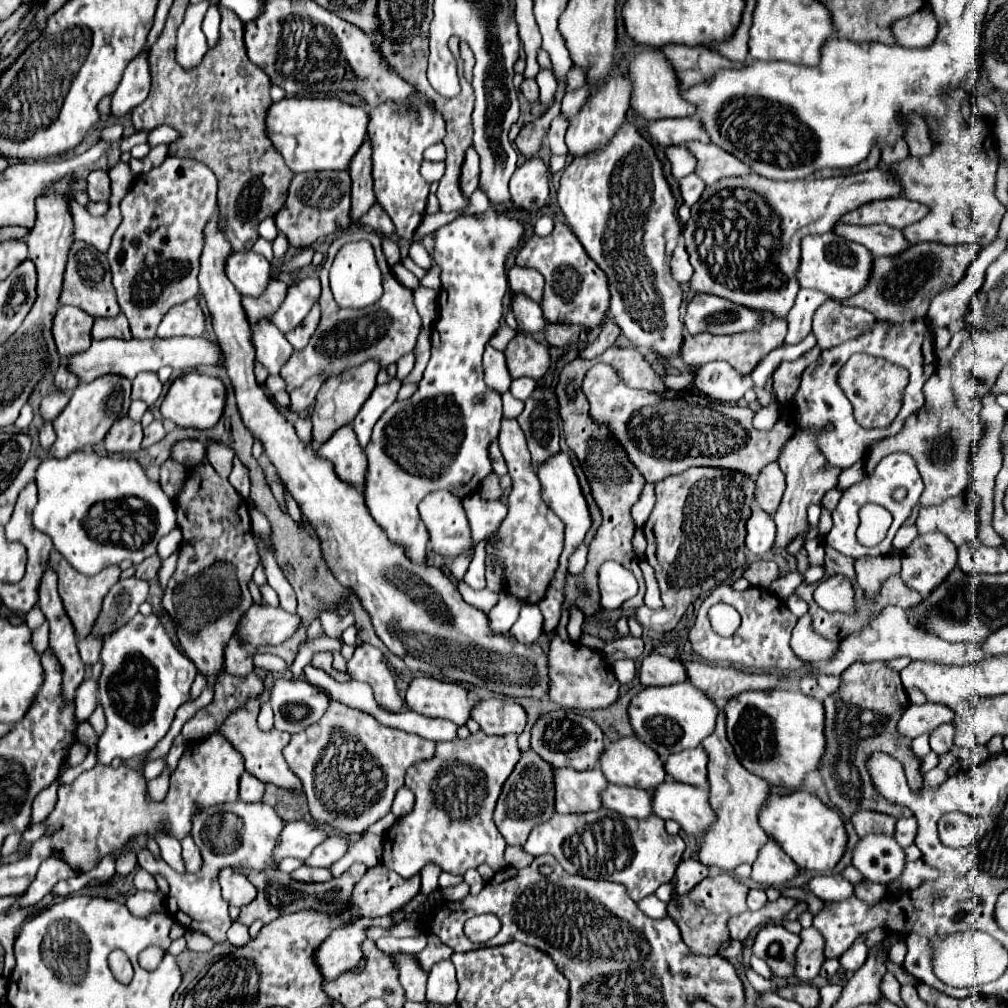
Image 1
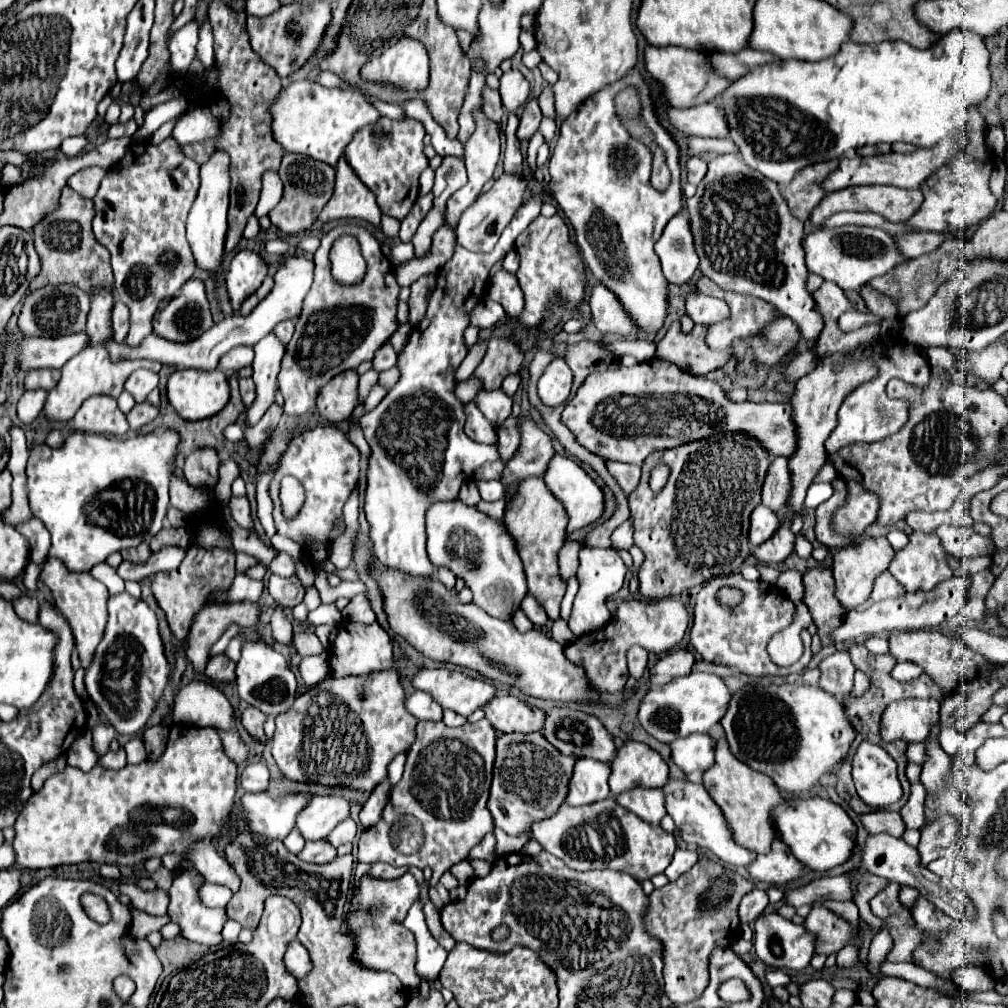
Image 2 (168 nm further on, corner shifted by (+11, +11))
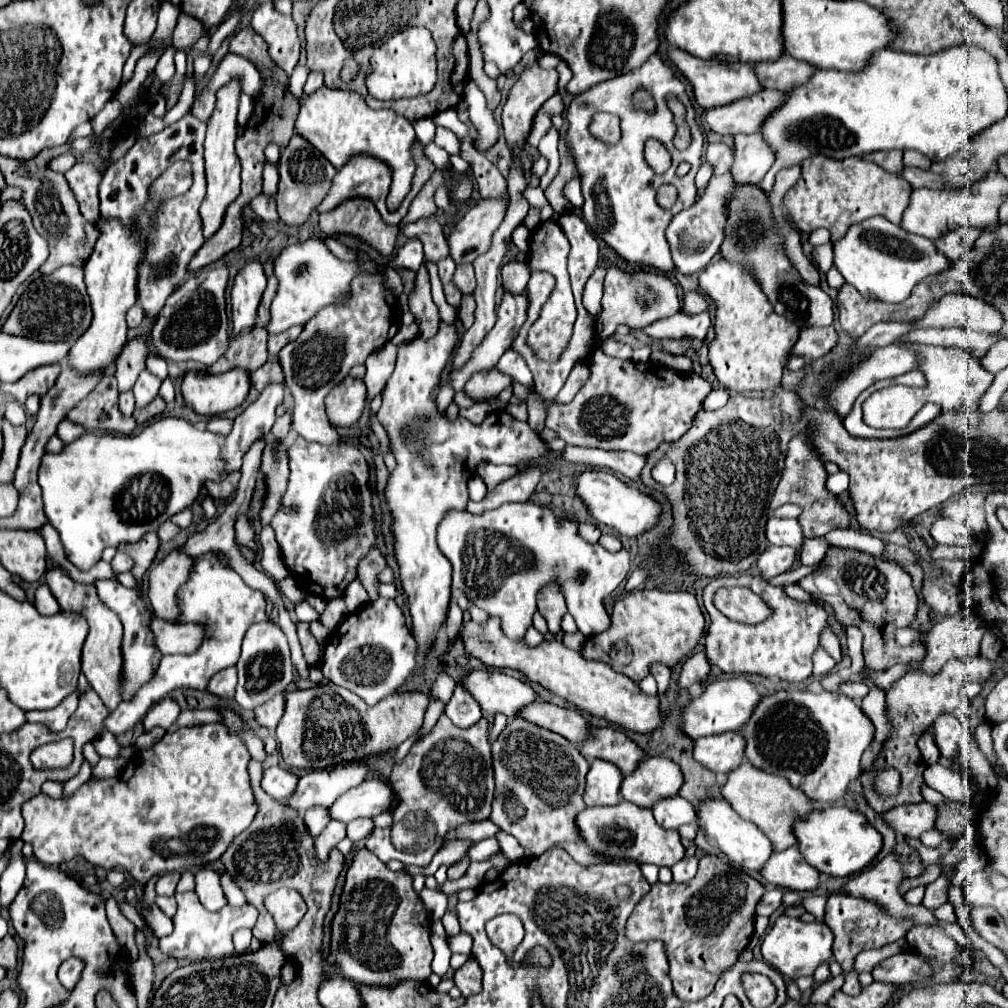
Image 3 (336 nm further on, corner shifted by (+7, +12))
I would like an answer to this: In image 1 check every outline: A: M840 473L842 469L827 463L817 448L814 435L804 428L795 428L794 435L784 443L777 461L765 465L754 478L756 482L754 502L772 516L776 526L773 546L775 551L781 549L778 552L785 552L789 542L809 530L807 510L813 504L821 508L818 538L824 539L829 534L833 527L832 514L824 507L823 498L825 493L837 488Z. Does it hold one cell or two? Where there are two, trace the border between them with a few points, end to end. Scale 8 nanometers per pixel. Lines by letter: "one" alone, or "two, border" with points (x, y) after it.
A: two, border (776, 461), (785, 477), (785, 488), (772, 515)

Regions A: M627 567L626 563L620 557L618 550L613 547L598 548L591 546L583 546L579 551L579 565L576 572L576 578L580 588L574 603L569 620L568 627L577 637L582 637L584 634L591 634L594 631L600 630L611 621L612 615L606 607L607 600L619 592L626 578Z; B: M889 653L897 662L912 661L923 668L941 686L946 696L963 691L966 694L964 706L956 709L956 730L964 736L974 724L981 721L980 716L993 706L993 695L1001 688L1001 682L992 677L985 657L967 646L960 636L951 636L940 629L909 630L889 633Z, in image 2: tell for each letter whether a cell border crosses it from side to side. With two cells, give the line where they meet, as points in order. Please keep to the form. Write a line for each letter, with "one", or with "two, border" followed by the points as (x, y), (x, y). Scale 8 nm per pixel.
A: one
B: one

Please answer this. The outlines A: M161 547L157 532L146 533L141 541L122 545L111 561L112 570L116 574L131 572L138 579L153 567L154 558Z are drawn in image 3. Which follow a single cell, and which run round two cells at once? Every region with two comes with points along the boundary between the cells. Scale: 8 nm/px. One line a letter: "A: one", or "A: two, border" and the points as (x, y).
A: two, border (120, 548), (133, 560), (131, 572)

